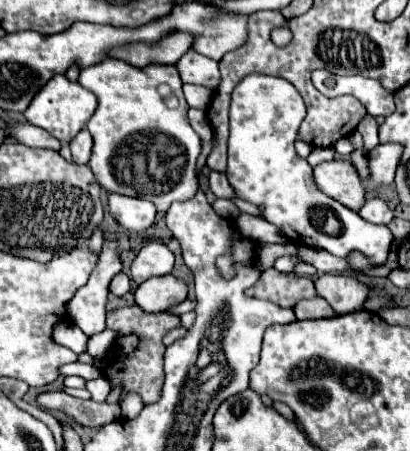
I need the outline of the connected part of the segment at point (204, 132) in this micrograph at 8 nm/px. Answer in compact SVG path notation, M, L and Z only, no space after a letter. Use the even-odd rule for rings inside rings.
M190 109L188 117L190 117L192 129L200 135L200 141L202 141L202 153L200 153L200 157L196 161L196 171L202 171L204 165L206 165L206 157L210 155L210 149L212 149L212 129L210 129L210 123L208 123L204 111Z

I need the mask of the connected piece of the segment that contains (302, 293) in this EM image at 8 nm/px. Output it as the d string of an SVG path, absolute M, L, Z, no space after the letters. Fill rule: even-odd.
M276 269L262 271L256 285L246 291L248 297L266 299L280 307L294 307L300 299L316 297L314 281L306 277L296 277L294 273L278 273Z

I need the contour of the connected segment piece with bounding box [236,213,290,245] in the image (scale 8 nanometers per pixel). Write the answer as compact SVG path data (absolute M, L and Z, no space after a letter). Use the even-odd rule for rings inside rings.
M242 213L238 219L236 219L236 229L248 237L248 239L254 239L258 243L284 243L288 245L290 241L286 239L286 235L282 235L282 231L268 223L266 219L262 217L252 217L252 215L246 215Z

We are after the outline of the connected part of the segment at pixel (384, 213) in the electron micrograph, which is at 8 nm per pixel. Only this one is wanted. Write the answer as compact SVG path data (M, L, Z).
M368 197L364 207L358 211L366 221L376 223L376 225L388 225L394 217L392 209L386 205L386 201L382 201L380 197Z

